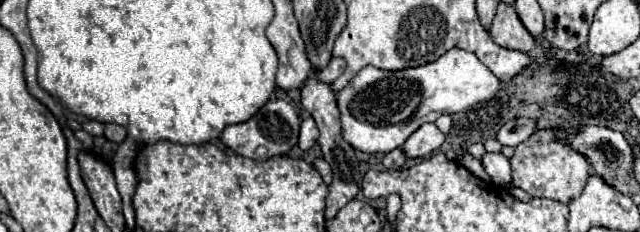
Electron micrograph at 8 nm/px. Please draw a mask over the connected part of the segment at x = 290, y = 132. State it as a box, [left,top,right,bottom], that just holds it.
[221,100,299,160]

